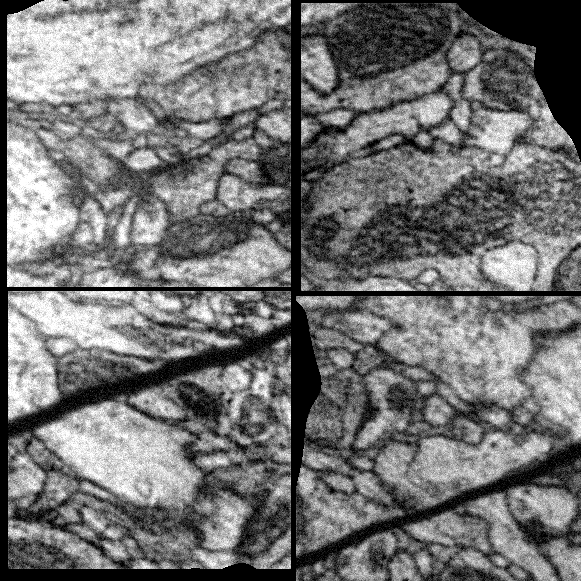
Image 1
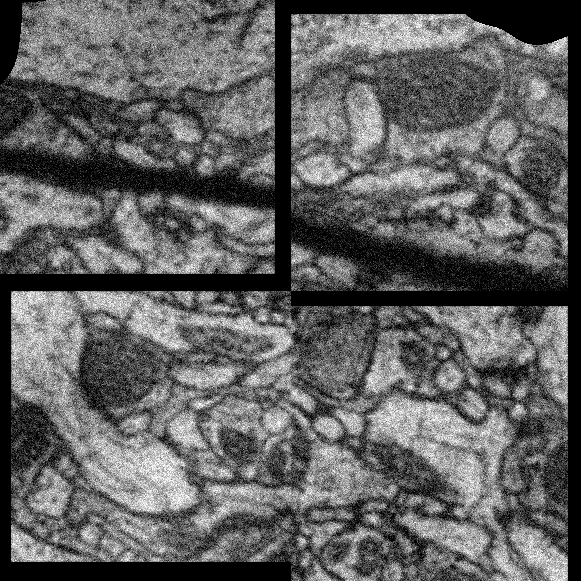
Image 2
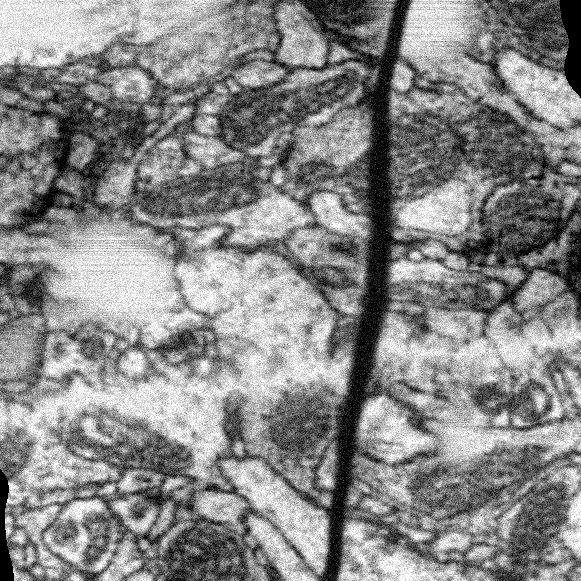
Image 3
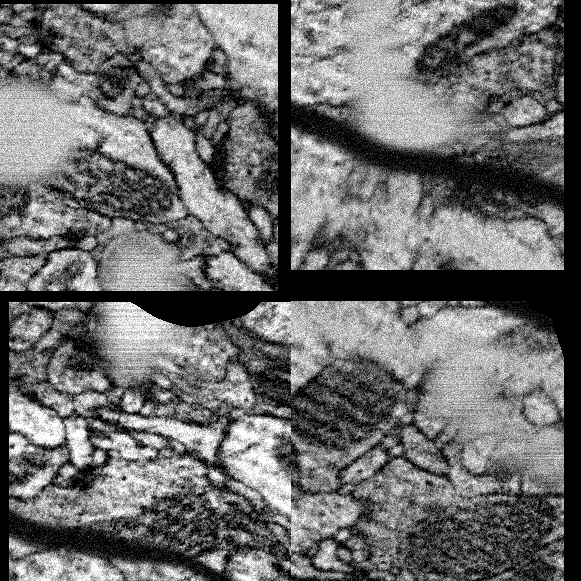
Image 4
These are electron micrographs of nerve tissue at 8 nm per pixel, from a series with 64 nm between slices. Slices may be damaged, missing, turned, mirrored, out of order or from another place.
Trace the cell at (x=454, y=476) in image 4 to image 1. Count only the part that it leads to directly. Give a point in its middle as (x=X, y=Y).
(x=202, y=395)

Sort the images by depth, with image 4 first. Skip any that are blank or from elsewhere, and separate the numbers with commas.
4, 3, 2, 1

